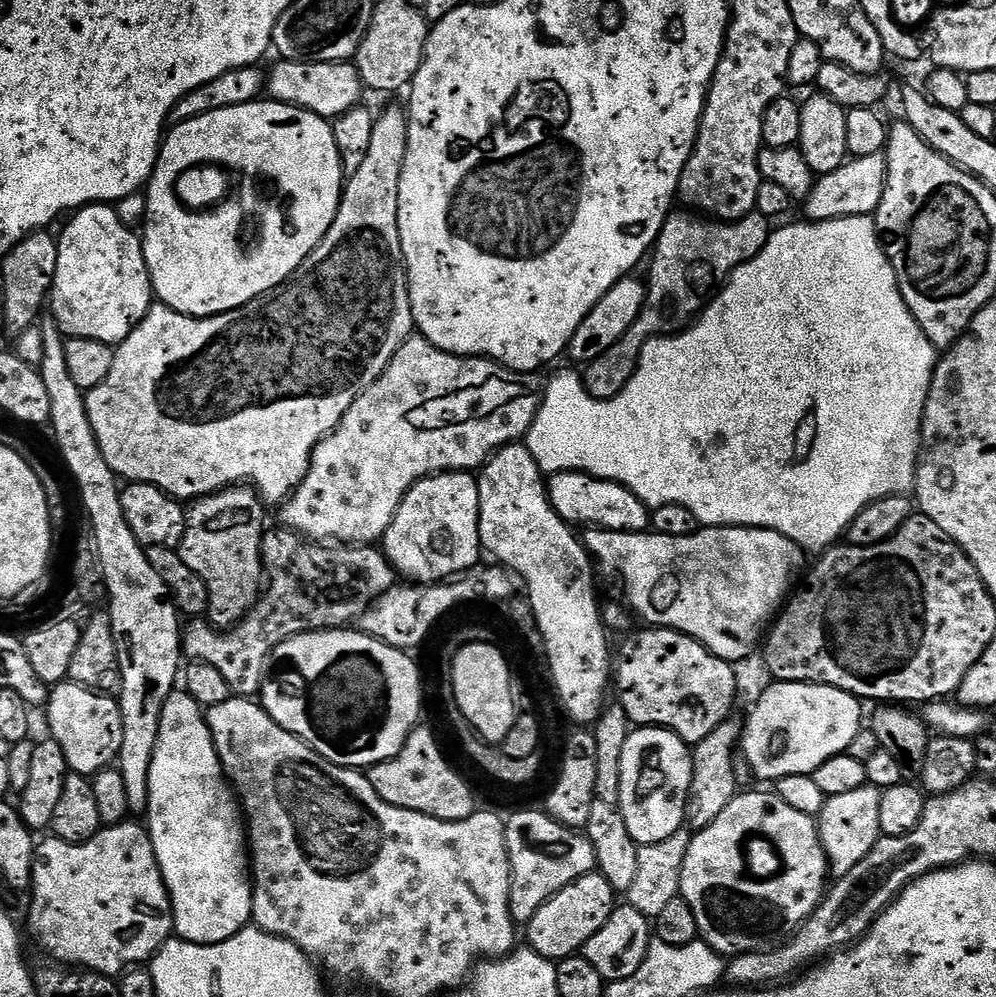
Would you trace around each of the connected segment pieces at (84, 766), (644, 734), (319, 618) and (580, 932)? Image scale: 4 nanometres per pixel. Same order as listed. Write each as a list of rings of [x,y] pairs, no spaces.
[[[61,682],[51,689],[46,705],[48,711],[48,728],[51,739],[62,746],[62,754],[66,754],[66,762],[69,769],[77,776],[91,778],[95,772],[109,767],[119,757],[122,750],[122,710],[120,701],[115,695],[107,692],[95,692],[89,688],[83,688],[81,684]]]
[[[640,726],[629,731],[622,750],[620,809],[626,830],[637,845],[662,842],[685,827],[684,811],[692,781],[692,754],[689,745],[667,728]]]
[[[276,526],[276,529],[265,531],[264,543],[262,545],[262,559],[266,565],[266,587],[263,589],[262,595],[252,609],[245,614],[244,619],[234,628],[227,630],[221,630],[208,622],[192,622],[192,624],[183,629],[182,632],[182,652],[189,661],[205,660],[210,662],[210,666],[214,666],[226,677],[226,682],[230,682],[232,687],[232,695],[236,698],[252,698],[259,693],[260,683],[264,680],[264,673],[268,666],[268,659],[270,654],[278,647],[282,642],[286,642],[292,636],[297,636],[303,632],[322,632],[325,630],[331,630],[333,628],[342,628],[352,623],[359,621],[359,618],[363,612],[369,608],[373,602],[380,597],[383,592],[386,592],[393,588],[397,583],[398,573],[396,569],[389,563],[388,557],[384,555],[383,551],[376,546],[329,546],[324,542],[313,542],[300,535],[299,532],[294,532],[290,528],[283,526]]]
[[[598,870],[587,872],[585,876],[570,882],[570,886],[558,890],[558,894],[554,894],[554,898],[545,902],[538,914],[530,918],[526,925],[527,947],[533,948],[535,952],[542,954],[542,958],[553,962],[577,955],[584,944],[590,942],[590,938],[594,938],[594,934],[602,930],[602,926],[606,926],[610,914],[616,907],[618,893],[610,886],[610,882],[606,882],[606,878]]]

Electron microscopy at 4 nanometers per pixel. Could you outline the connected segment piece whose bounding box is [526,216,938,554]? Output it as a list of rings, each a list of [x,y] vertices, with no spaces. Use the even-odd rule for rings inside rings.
[[[851,216],[850,218],[838,218],[837,220],[817,220],[815,222],[803,222],[804,224],[788,224],[785,228],[777,227],[769,236],[766,246],[750,262],[738,266],[728,277],[728,283],[708,301],[708,307],[696,317],[694,323],[685,328],[682,332],[677,332],[670,336],[659,336],[656,340],[646,342],[642,354],[638,358],[638,366],[626,382],[623,390],[614,398],[609,400],[595,400],[591,394],[583,390],[568,392],[568,376],[560,372],[552,381],[547,381],[546,387],[542,392],[540,409],[530,426],[526,437],[528,449],[534,454],[534,462],[538,462],[541,472],[551,474],[553,472],[589,472],[598,480],[613,480],[622,486],[629,488],[639,500],[643,500],[649,506],[662,504],[681,504],[688,507],[699,523],[704,526],[739,526],[741,528],[769,528],[786,538],[790,538],[797,546],[803,548],[805,553],[823,553],[833,547],[836,540],[845,535],[848,524],[859,514],[870,502],[881,500],[884,496],[894,496],[904,494],[913,487],[916,479],[916,461],[920,455],[920,425],[924,423],[924,407],[928,401],[928,391],[932,385],[932,375],[936,373],[936,361],[938,350],[926,338],[922,326],[914,318],[914,314],[906,306],[906,302],[900,293],[900,284],[896,280],[896,271],[893,270],[884,246],[880,242],[880,233],[876,230],[876,221],[872,216]]]

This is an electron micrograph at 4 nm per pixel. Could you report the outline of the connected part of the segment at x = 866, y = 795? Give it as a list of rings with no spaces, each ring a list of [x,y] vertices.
[[[865,786],[850,790],[850,794],[838,794],[825,799],[818,815],[820,841],[828,855],[828,867],[833,877],[848,878],[857,866],[880,843],[882,835],[878,818],[882,807],[881,789]]]

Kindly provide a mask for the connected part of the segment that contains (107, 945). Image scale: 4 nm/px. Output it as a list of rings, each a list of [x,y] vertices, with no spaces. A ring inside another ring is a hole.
[[[125,822],[111,826],[101,827],[92,840],[84,844],[68,844],[64,840],[47,838],[40,840],[36,845],[36,857],[32,863],[32,905],[28,908],[28,932],[36,939],[36,944],[48,956],[53,956],[53,961],[59,962],[64,966],[75,966],[80,970],[89,972],[101,972],[103,976],[113,978],[119,977],[125,970],[133,966],[143,965],[151,961],[156,955],[157,950],[173,935],[174,925],[172,923],[172,899],[168,897],[168,887],[164,885],[162,870],[158,866],[158,858],[154,854],[152,840],[148,837],[148,829],[143,823],[132,824]]]

